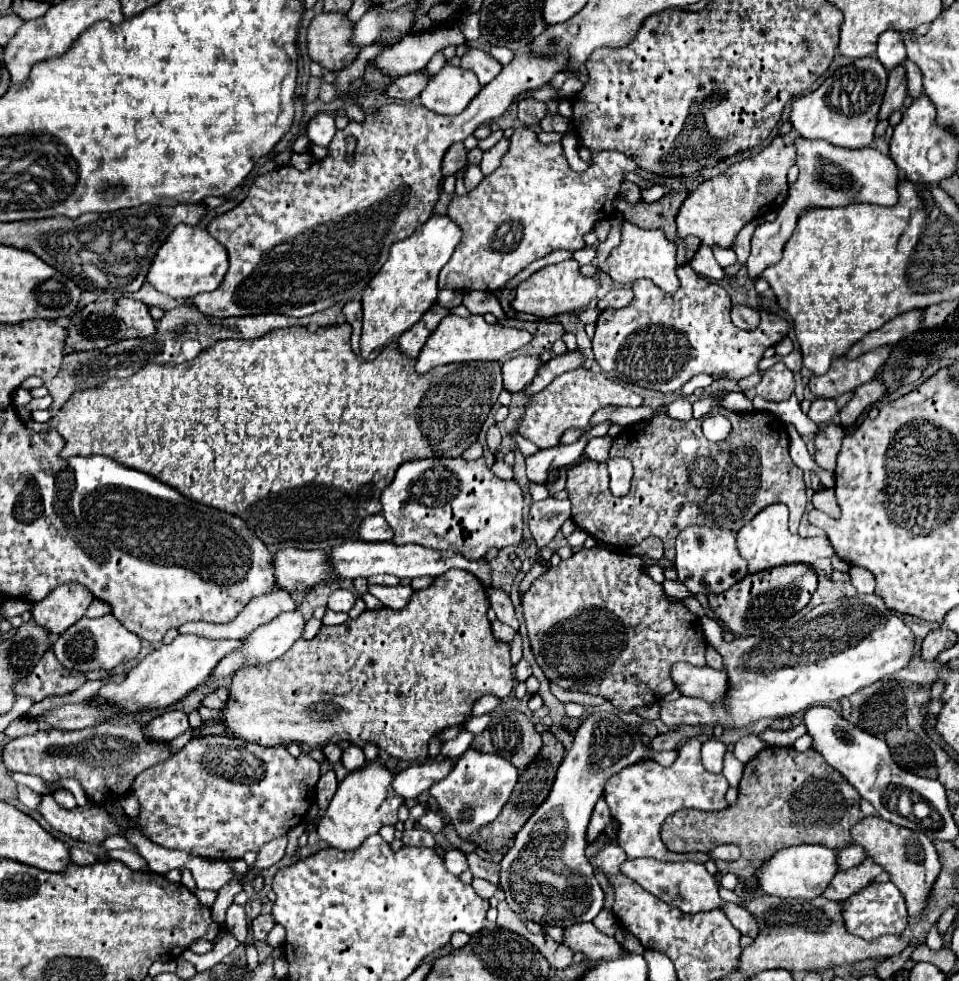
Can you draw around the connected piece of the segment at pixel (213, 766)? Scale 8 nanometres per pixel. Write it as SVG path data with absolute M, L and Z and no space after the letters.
M198 736L198 738L192 738L182 750L174 752L172 760L166 760L164 764L158 764L156 768L144 770L134 780L132 796L138 798L138 802L140 802L140 818L132 820L132 824L140 826L144 836L148 836L152 842L156 842L156 844L160 844L164 848L184 850L188 854L196 854L196 856L212 858L212 860L234 860L234 858L242 858L244 852L248 852L248 850L258 852L262 844L266 844L266 842L270 842L274 838L286 836L294 826L298 826L302 822L302 818L306 816L308 808L314 802L314 788L316 788L318 778L320 778L320 764L316 760L312 760L308 754L300 754L298 758L294 758L284 746L264 748L264 746L250 744L250 742L244 742L240 738L232 738L232 736Z

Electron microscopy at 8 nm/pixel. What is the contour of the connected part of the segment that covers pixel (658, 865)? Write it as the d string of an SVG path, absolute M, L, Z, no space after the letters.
M636 858L636 860L626 860L620 866L620 872L640 886L644 886L648 892L654 896L666 896L674 894L676 896L676 908L684 914L698 914L706 910L720 908L720 896L718 896L718 884L712 874L708 874L704 864L698 862L660 862L660 860L650 860L650 858Z

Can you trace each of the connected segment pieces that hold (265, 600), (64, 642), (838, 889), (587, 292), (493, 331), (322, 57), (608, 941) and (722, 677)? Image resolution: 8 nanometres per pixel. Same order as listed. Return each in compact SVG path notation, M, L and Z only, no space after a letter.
M268 592L264 596L252 598L250 604L232 620L230 624L206 624L206 622L186 622L178 628L180 634L200 634L208 638L236 638L244 640L252 630L256 630L262 624L268 624L274 620L280 612L292 612L296 608L296 602L288 592Z
M106 614L102 618L82 618L72 628L68 628L64 634L56 638L52 644L52 650L56 658L68 668L78 672L90 672L90 670L112 670L118 664L136 658L140 652L140 638L136 638L132 632L128 632L112 614Z
M866 858L860 866L838 872L834 876L832 884L828 886L828 890L824 892L824 898L828 898L828 900L846 900L846 898L858 894L868 884L886 882L886 880L888 880L888 874L878 864L874 864L872 860Z
M566 260L560 264L544 266L542 270L534 272L528 280L524 280L516 288L516 298L512 302L512 308L516 312L552 318L556 314L566 314L566 312L588 306L588 302L596 296L596 290L598 290L598 278L596 276L582 276L580 264L576 260Z
M448 314L438 328L430 334L430 338L426 340L422 352L418 354L418 362L416 362L416 372L424 374L434 366L444 366L450 362L466 362L466 360L500 360L506 354L530 344L532 334L526 330L518 330L518 328L506 328L502 324L488 324L484 320L484 316L452 316Z
M318 14L308 28L308 54L326 70L342 70L350 66L360 48L352 44L354 24L346 14Z
M592 922L564 928L562 944L574 952L582 952L588 960L616 960L624 954L622 946L612 936L598 932Z
M680 662L676 668L672 668L672 680L684 696L702 698L708 704L724 702L728 696L728 674L708 666L696 668L692 664Z

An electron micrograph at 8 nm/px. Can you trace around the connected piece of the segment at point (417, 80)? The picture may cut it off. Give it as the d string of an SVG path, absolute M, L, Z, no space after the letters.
M420 70L420 72L414 72L414 74L408 74L408 76L400 76L392 88L388 88L388 96L390 98L396 98L396 100L402 100L402 102L410 102L414 100L416 96L420 96L420 92L426 88L430 76L426 74L426 70Z

